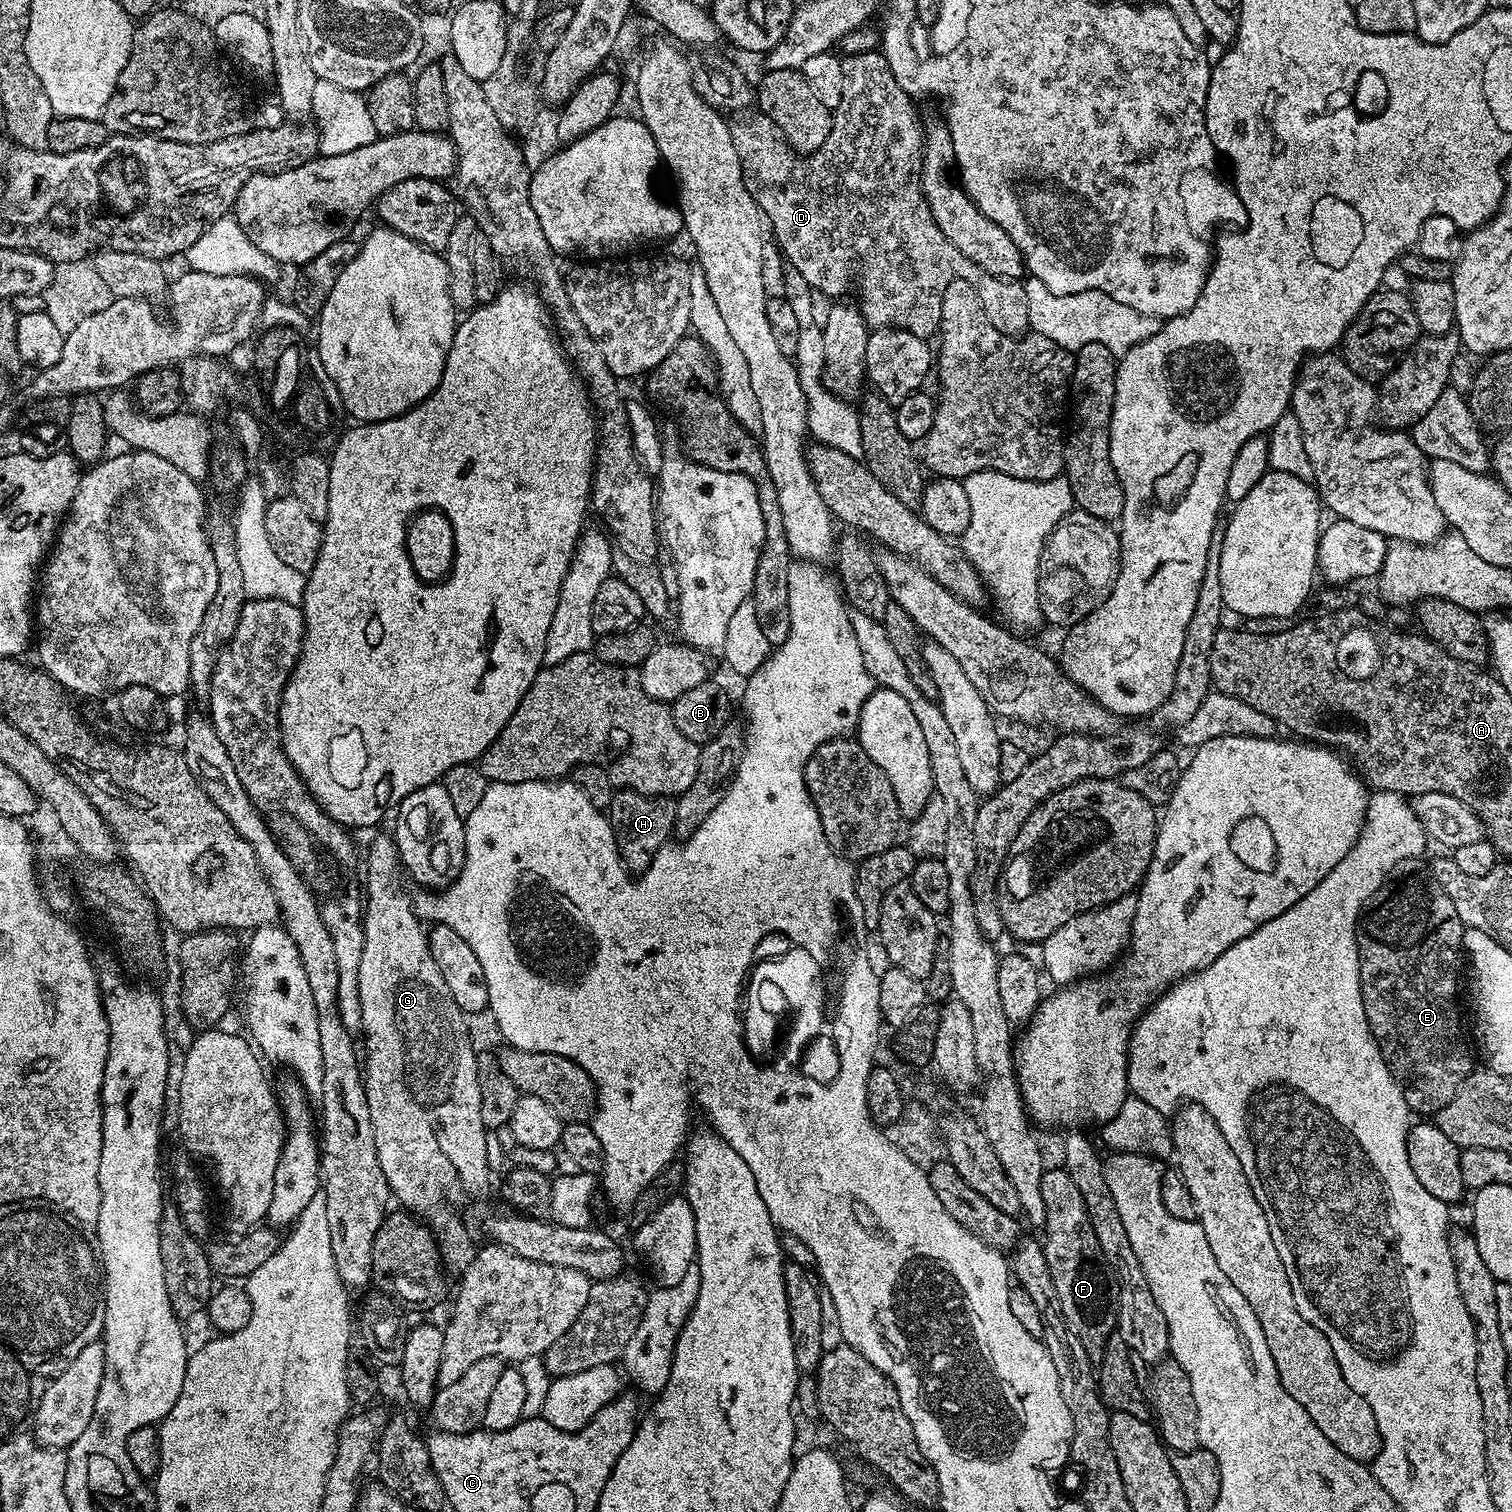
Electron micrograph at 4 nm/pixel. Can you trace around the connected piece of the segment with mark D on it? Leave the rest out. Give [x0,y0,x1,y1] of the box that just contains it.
[731,50,1030,338]

